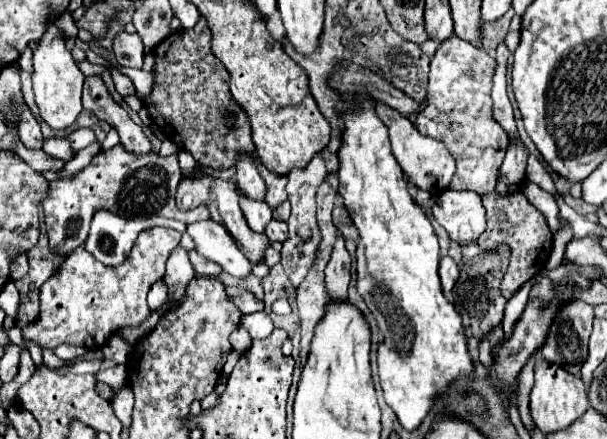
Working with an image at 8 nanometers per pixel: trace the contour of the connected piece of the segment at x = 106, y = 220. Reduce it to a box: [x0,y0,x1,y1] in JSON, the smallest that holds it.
[85,210,187,266]

